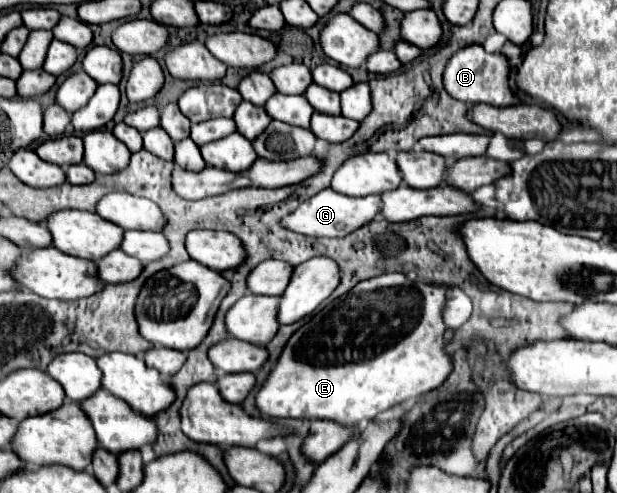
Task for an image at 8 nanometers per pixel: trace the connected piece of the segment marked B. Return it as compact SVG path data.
M473 43L457 53L451 55L451 59L445 65L443 73L443 87L445 91L463 103L489 103L495 107L505 107L505 105L515 105L517 99L513 97L509 89L509 67L507 59L499 53L487 53L481 45Z

